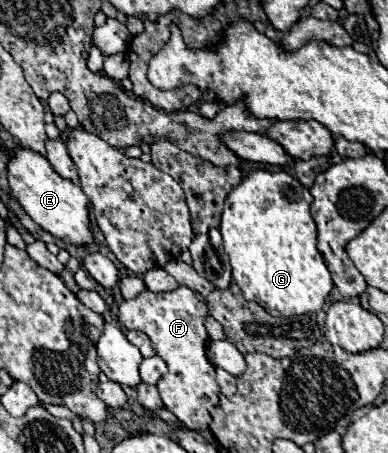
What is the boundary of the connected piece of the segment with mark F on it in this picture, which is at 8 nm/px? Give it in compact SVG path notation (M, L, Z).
M176 288L172 292L154 294L144 290L132 300L124 300L118 306L118 320L126 330L144 332L152 344L156 354L168 364L168 374L158 382L158 390L164 406L178 416L190 430L208 430L210 408L218 402L218 382L216 368L206 358L206 326L204 320L208 316L208 306L196 298L190 288Z

